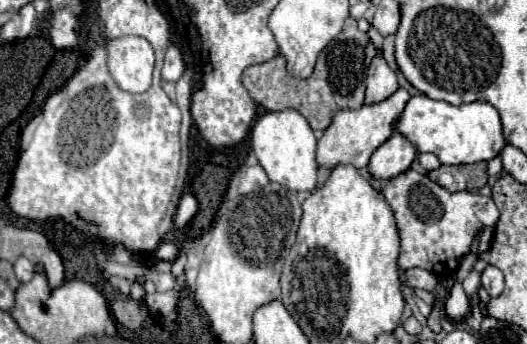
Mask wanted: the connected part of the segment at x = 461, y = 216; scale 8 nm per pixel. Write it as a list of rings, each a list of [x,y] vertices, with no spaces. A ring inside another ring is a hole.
[[[414,169],[388,179],[382,195],[390,203],[400,231],[402,249],[398,265],[402,271],[420,267],[432,273],[454,273],[460,259],[470,251],[474,235],[484,227],[494,227],[500,217],[492,197],[470,191],[450,193]]]

